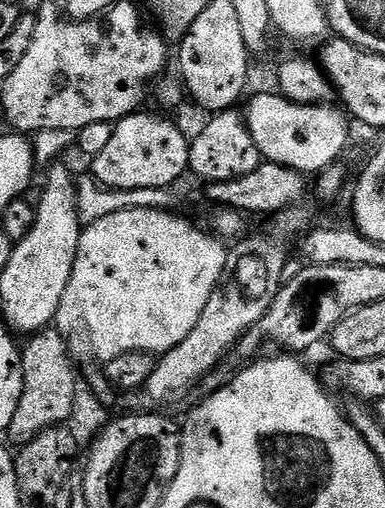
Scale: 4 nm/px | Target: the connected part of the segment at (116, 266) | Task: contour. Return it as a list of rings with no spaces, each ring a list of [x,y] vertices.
[[[127,209],[104,216],[103,219],[82,228],[79,251],[75,255],[75,267],[71,271],[71,283],[67,283],[67,291],[63,291],[63,303],[59,307],[55,322],[57,330],[69,342],[69,351],[74,358],[81,359],[81,356],[85,356],[98,363],[104,363],[119,355],[127,355],[127,351],[143,351],[160,355],[171,351],[171,347],[183,343],[183,339],[187,339],[187,335],[191,335],[195,323],[199,323],[199,315],[203,315],[203,307],[207,307],[207,299],[211,299],[211,295],[221,283],[221,276],[229,258],[229,249],[222,238],[209,231],[204,233],[199,226],[192,225],[187,218],[176,217],[177,215],[176,212],[167,210]]]

